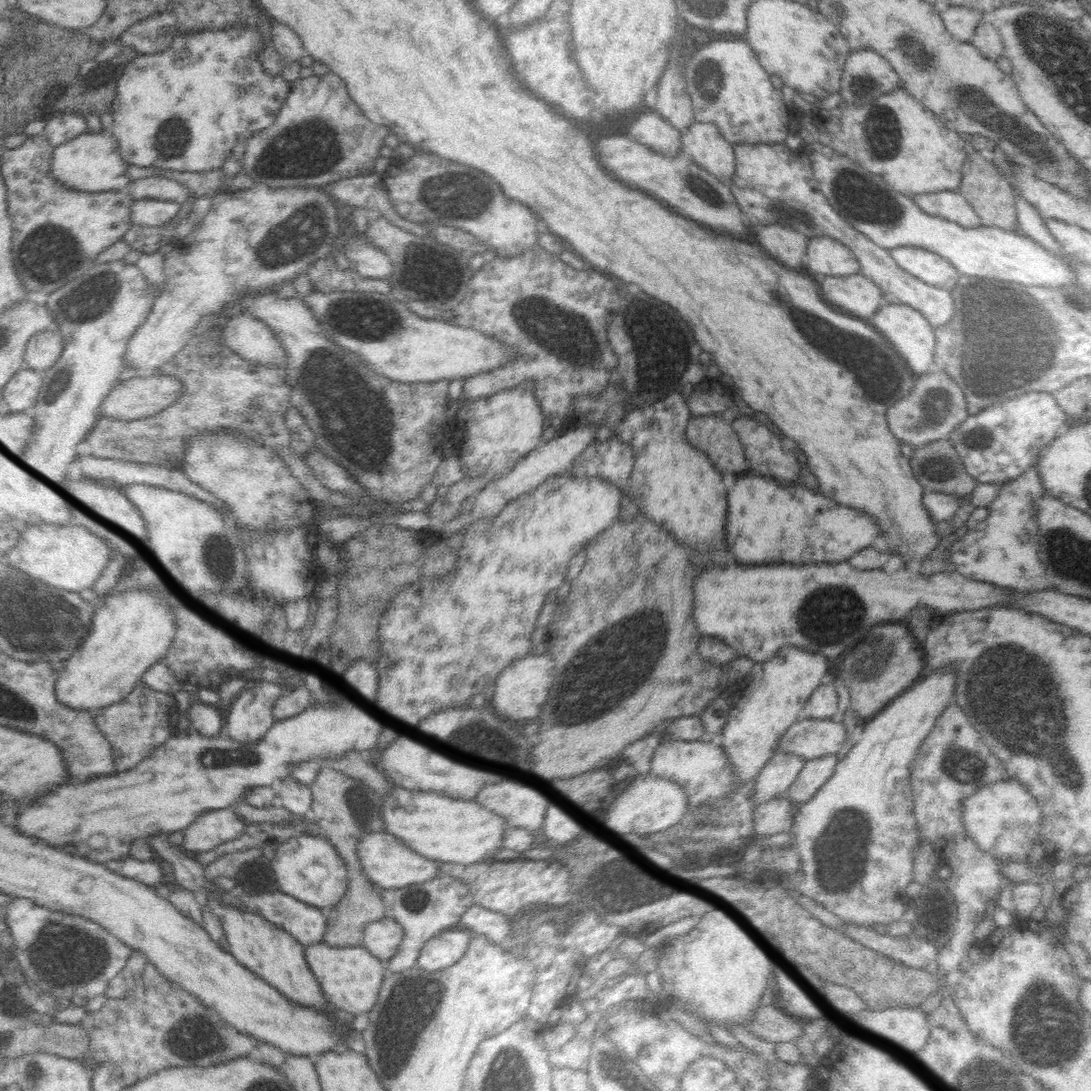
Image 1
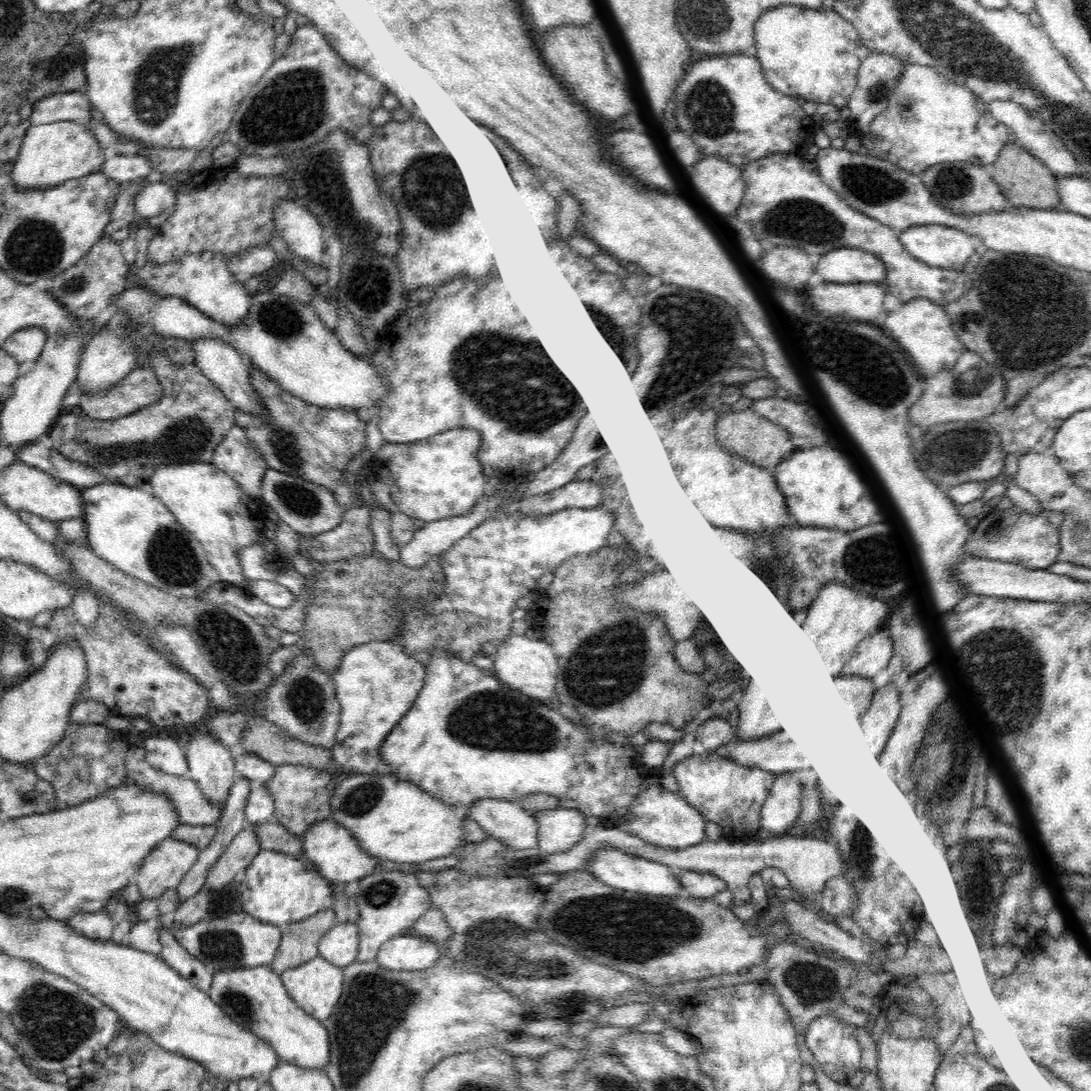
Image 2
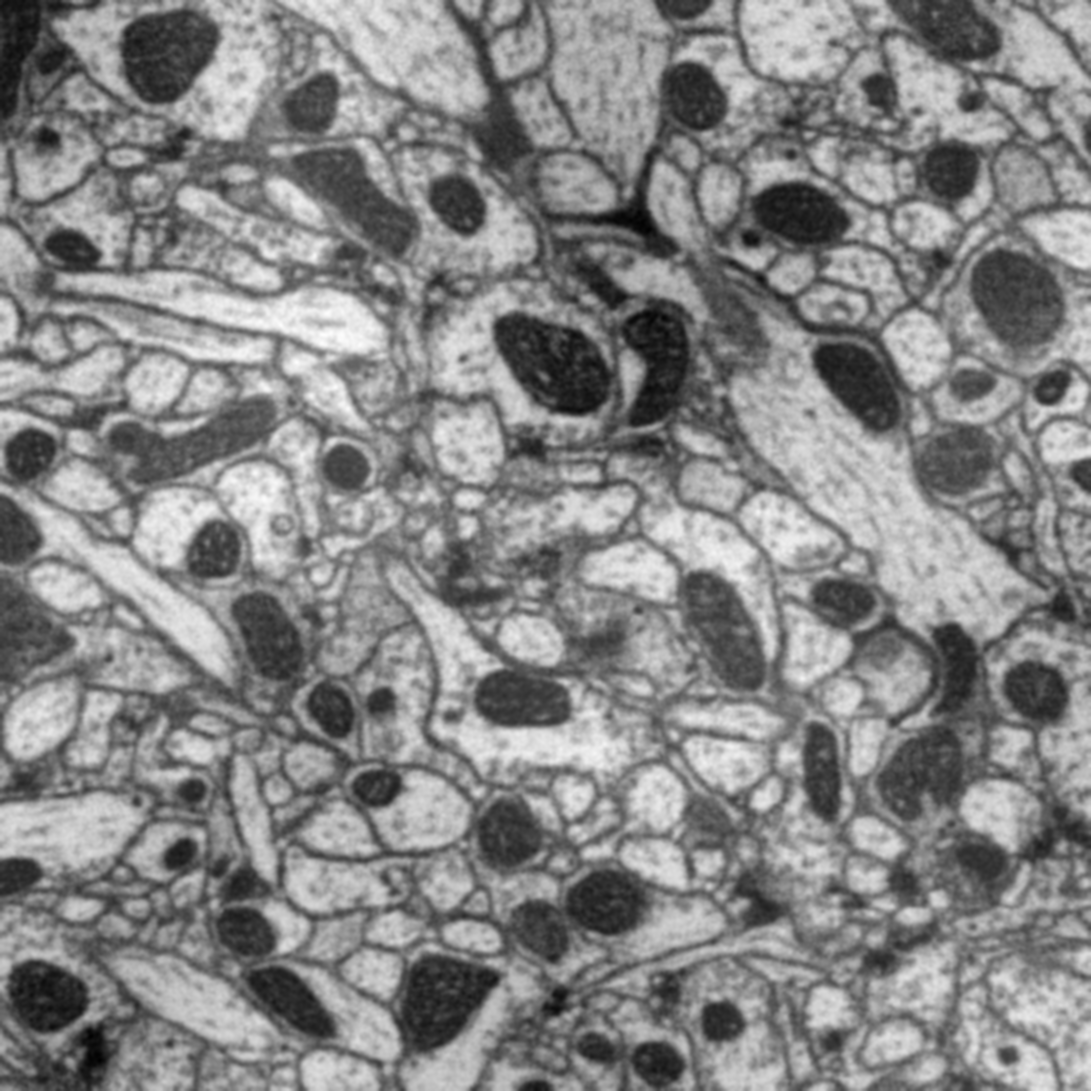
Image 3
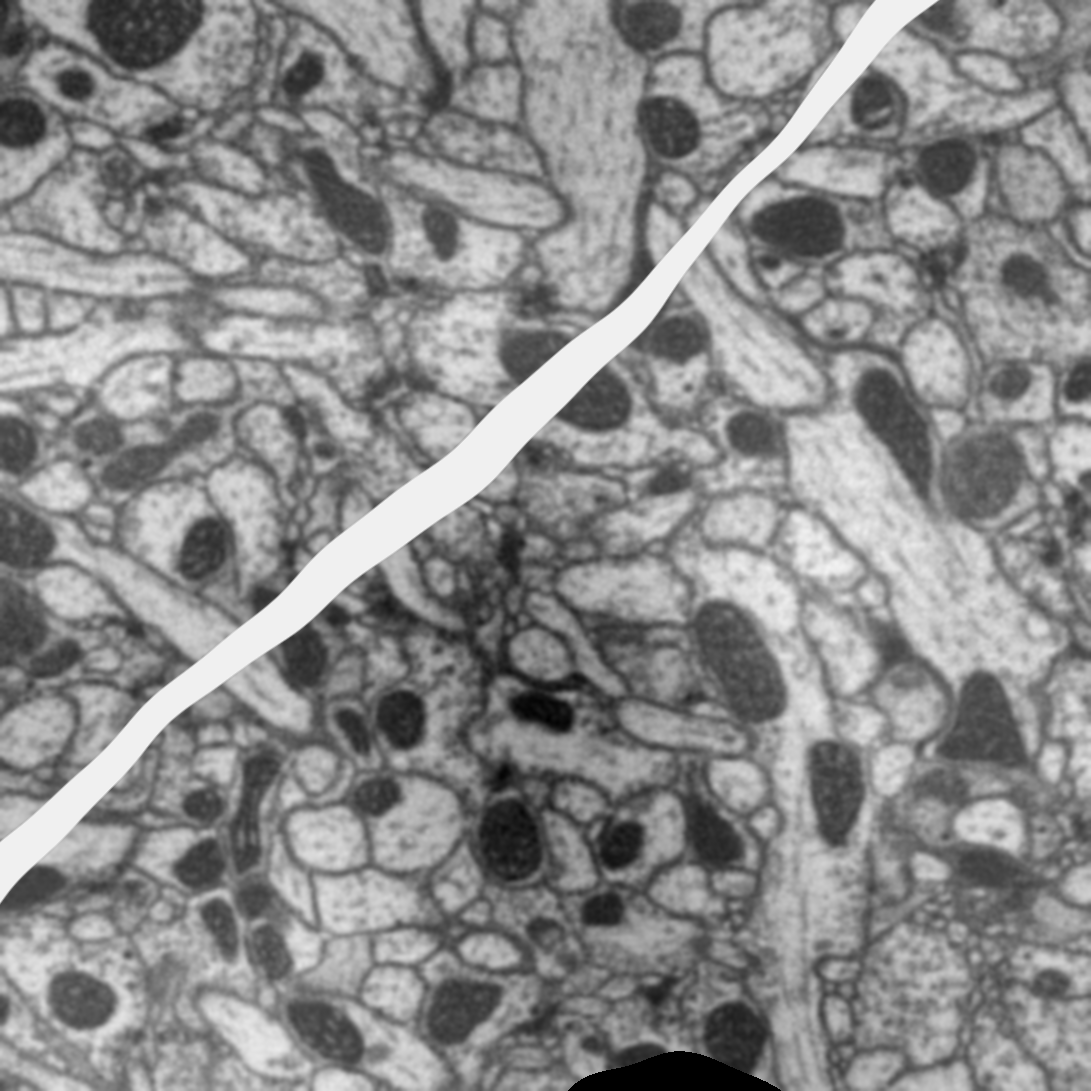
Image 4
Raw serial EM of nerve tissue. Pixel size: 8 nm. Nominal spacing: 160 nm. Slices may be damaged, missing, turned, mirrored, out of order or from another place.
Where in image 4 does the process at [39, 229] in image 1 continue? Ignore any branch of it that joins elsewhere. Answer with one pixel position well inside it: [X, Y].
[69, 204]

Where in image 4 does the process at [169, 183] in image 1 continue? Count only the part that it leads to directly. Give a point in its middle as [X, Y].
[86, 135]

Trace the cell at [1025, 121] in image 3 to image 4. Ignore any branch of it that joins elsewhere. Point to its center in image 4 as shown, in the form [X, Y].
[995, 73]

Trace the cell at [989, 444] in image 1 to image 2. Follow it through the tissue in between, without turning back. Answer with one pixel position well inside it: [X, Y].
[1028, 428]

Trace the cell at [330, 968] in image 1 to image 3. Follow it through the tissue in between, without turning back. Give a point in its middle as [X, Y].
[379, 973]

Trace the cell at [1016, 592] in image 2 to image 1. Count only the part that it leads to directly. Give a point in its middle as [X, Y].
[833, 610]

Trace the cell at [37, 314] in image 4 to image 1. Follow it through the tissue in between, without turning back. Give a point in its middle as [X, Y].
[21, 391]

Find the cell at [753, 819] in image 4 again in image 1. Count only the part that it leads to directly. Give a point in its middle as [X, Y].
[776, 778]

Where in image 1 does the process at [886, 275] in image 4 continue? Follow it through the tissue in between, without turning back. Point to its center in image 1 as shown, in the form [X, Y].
[829, 257]

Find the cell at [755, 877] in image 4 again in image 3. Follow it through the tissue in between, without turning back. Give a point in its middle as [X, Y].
[707, 863]

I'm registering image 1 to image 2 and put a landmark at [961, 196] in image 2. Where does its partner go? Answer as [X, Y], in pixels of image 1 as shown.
[936, 214]

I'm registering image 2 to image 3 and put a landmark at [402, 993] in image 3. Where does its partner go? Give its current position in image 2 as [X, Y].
[343, 1011]

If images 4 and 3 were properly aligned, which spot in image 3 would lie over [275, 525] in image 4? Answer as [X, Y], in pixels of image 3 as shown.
[290, 542]

